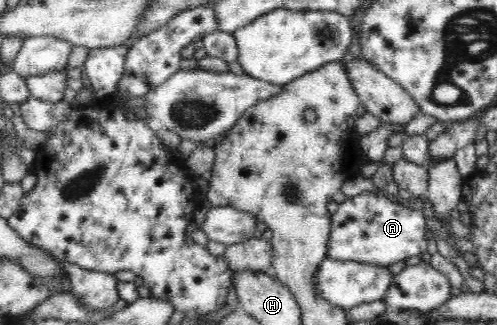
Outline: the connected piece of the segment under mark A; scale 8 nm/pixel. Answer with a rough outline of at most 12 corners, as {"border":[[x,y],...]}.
{"border":[[346,196],[328,257],[388,266],[427,251],[421,210]]}

